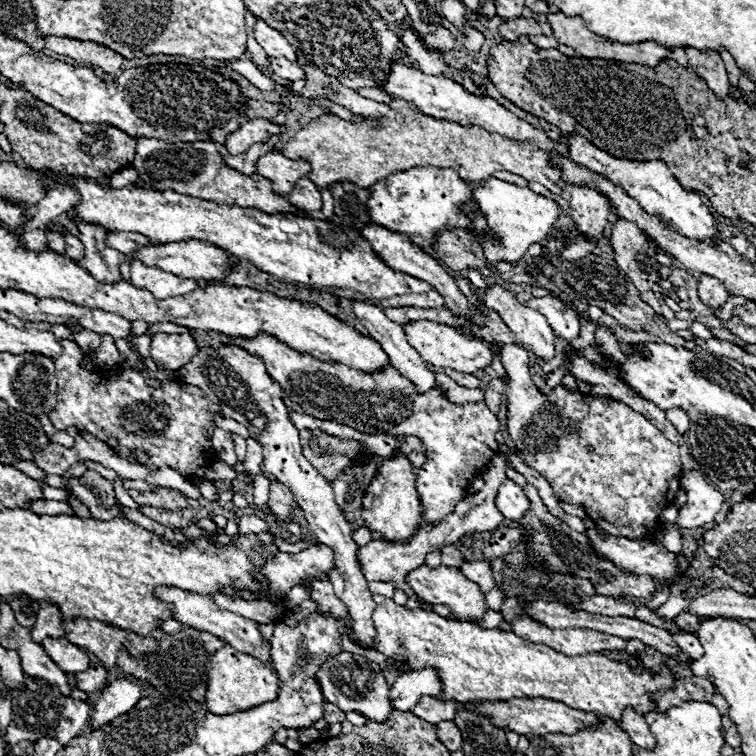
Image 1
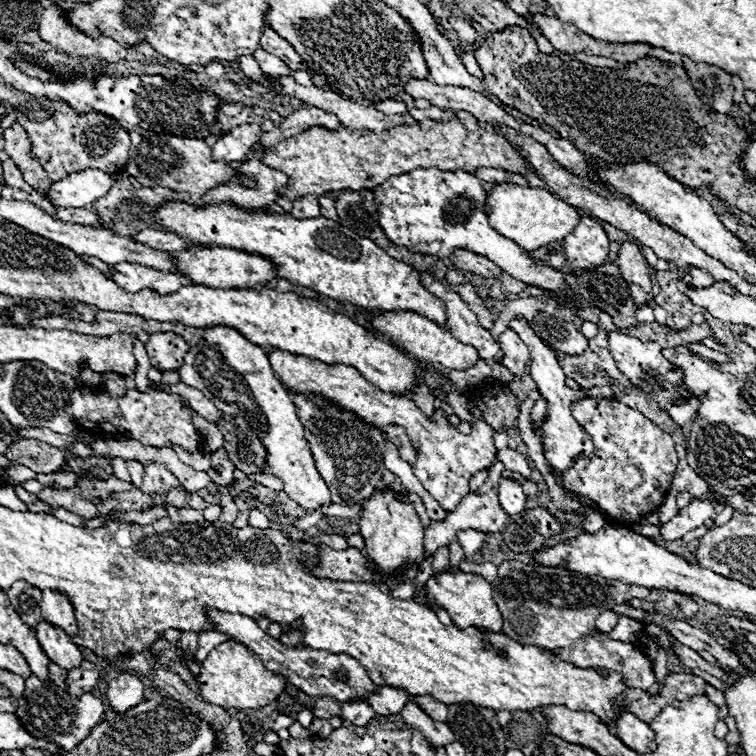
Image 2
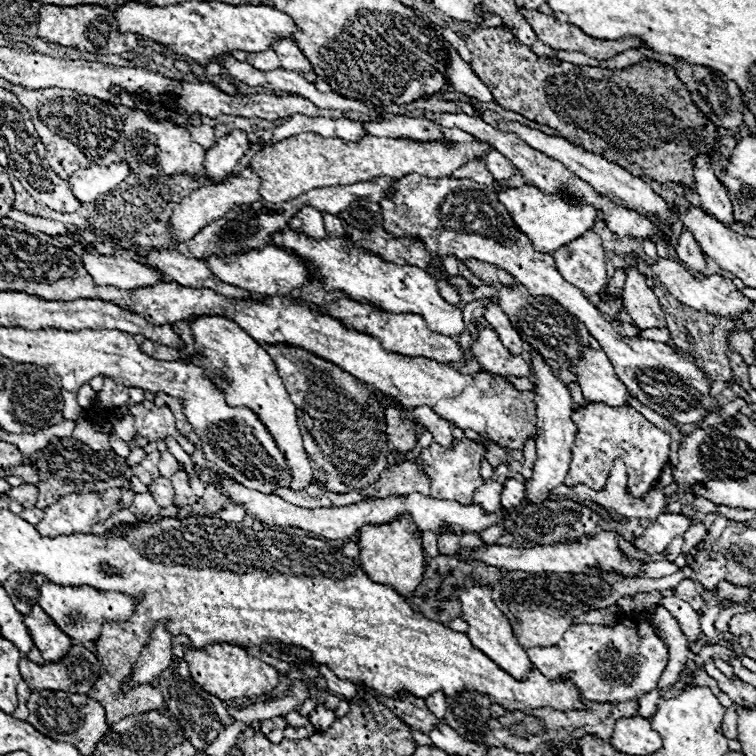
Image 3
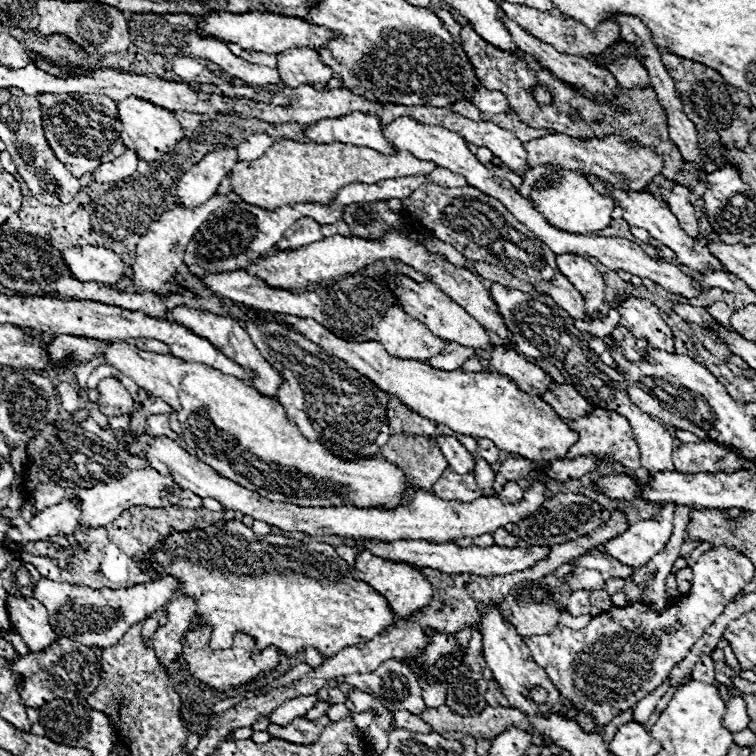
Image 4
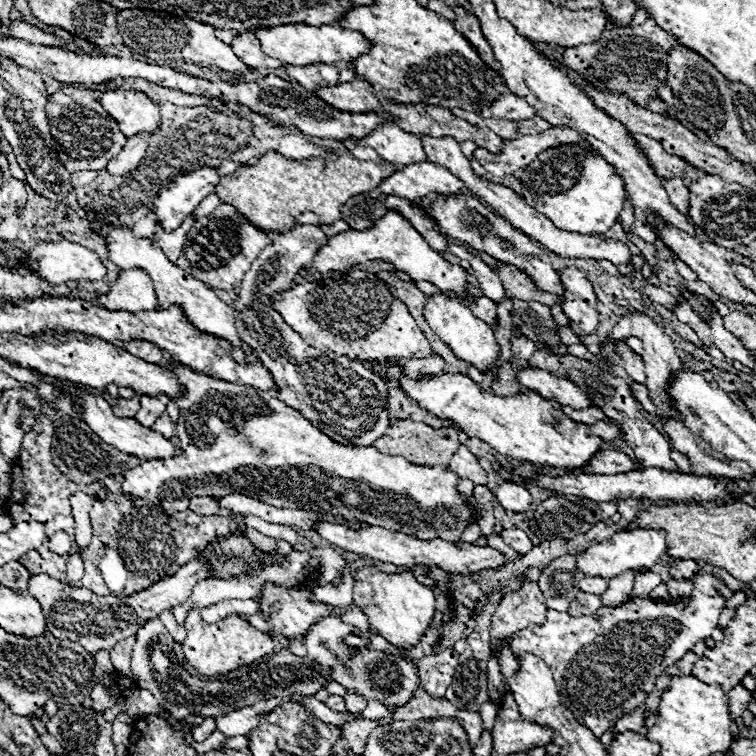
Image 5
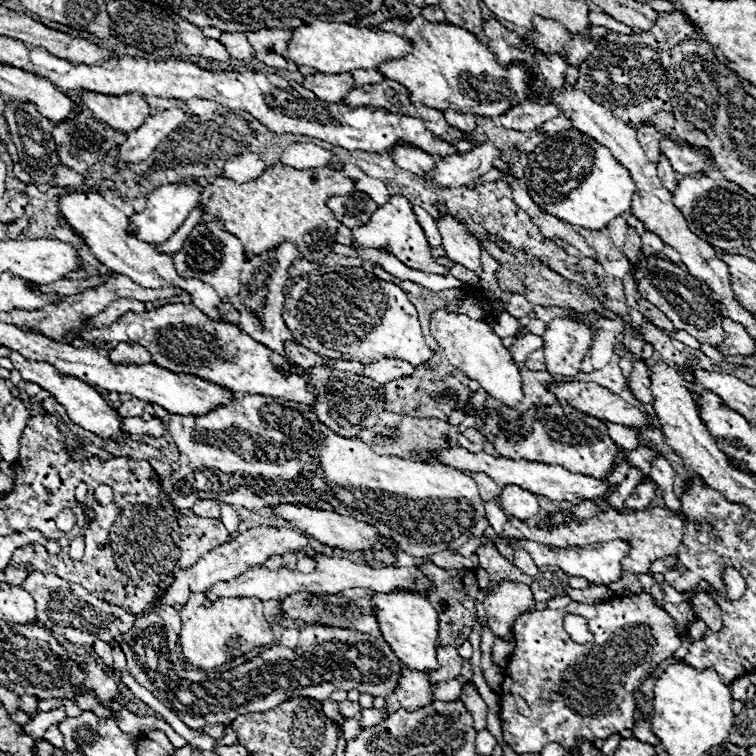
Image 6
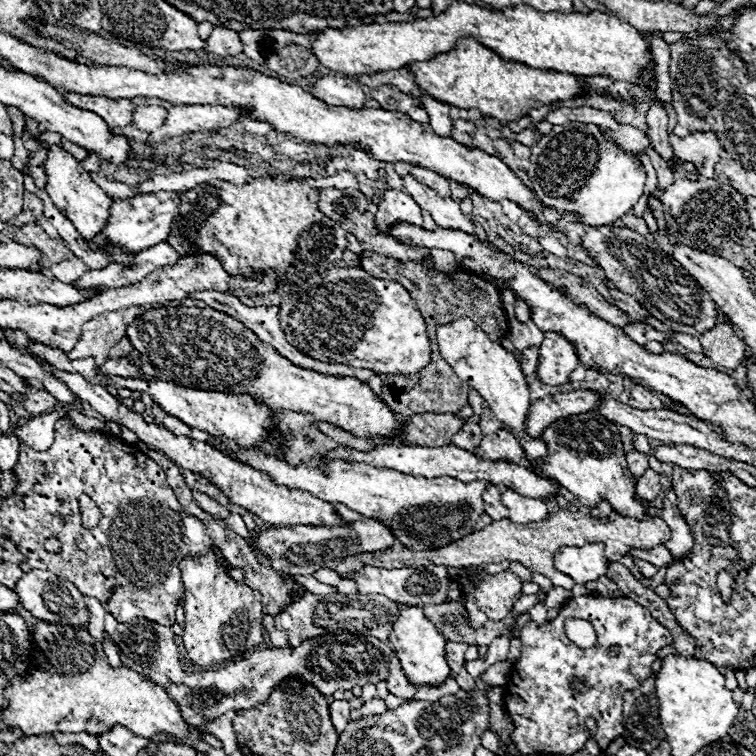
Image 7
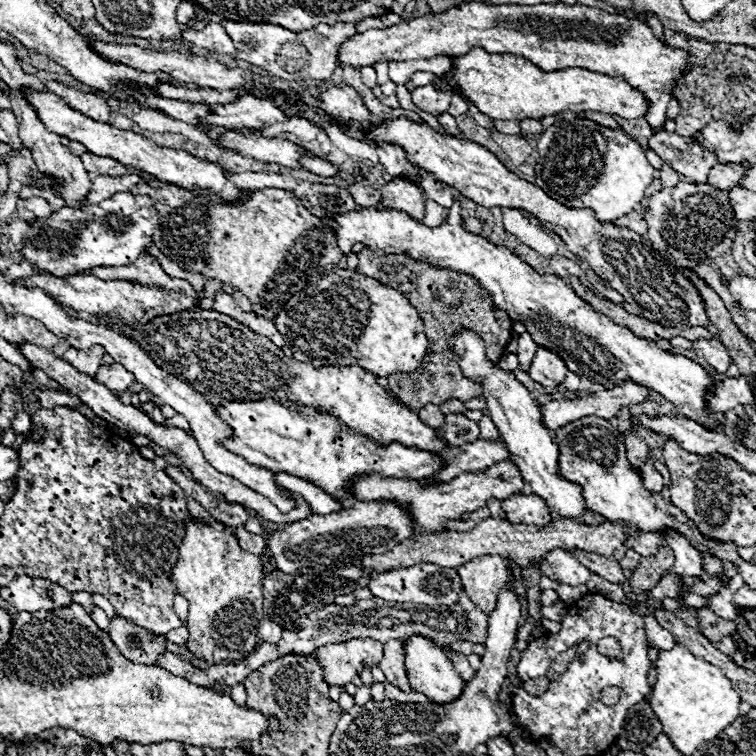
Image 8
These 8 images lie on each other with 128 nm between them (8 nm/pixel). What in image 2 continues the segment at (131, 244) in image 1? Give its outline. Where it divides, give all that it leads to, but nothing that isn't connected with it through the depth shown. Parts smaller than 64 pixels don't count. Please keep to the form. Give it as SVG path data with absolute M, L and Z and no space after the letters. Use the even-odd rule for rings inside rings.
M152 228L138 232L134 236L134 240L148 244L150 248L166 250L166 252L182 252L182 250L188 250L188 248L194 246L194 244L188 244L184 238L176 236L174 232L162 232L162 230L152 230Z

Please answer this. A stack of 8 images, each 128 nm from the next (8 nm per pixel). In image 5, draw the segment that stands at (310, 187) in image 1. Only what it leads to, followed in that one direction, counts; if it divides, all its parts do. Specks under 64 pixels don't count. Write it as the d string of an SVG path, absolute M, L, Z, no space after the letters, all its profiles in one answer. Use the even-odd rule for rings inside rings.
M300 224L288 234L276 236L264 252L252 262L252 268L244 274L242 286L236 300L236 330L240 338L254 348L260 362L270 370L276 386L276 398L284 400L290 408L296 408L304 418L316 424L324 434L340 444L370 446L374 440L384 436L388 428L388 384L366 370L362 362L324 352L310 346L298 332L294 332L282 316L272 308L270 294L288 290L296 274L314 258L320 246L327 242L327 236L317 225ZM342 428L354 432L342 432Z

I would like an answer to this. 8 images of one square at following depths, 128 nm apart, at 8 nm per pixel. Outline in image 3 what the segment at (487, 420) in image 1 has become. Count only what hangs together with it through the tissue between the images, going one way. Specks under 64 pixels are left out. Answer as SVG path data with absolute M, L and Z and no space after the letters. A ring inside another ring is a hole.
M456 440L454 450L446 450L438 446L436 442L422 450L418 456L418 464L426 466L426 474L430 478L430 494L438 500L454 500L460 504L472 504L474 492L484 484L484 478L480 476L480 460L482 452L486 452L478 442L474 440Z

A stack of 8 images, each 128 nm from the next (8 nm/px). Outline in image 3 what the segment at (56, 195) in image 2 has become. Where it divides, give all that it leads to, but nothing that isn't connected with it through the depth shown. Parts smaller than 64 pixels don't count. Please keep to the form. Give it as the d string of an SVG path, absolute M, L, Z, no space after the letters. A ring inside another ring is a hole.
M120 162L110 166L92 164L84 170L74 172L68 180L70 180L74 196L80 202L92 202L100 194L108 194L110 190L118 188L118 184L124 182L128 176L130 176L128 162Z

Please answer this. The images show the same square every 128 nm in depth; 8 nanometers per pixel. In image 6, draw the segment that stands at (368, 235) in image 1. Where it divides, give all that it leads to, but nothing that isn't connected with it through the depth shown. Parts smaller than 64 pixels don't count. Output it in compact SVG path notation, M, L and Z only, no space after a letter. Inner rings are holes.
M562 382L556 384L552 392L556 394L556 398L568 400L570 406L594 418L604 418L612 424L622 424L626 428L650 428L650 420L642 410L630 406L618 394L594 382Z

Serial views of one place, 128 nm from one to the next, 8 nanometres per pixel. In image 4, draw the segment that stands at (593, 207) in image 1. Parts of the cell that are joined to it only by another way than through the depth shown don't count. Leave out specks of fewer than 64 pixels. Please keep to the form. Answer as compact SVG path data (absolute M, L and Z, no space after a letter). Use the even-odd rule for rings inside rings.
M576 254L556 256L556 266L560 268L560 272L564 272L564 276L568 276L568 280L572 280L572 286L584 296L584 308L588 308L588 314L598 316L598 310L604 302L604 280L602 280L602 274L598 272L598 268L592 266L586 258L576 256Z

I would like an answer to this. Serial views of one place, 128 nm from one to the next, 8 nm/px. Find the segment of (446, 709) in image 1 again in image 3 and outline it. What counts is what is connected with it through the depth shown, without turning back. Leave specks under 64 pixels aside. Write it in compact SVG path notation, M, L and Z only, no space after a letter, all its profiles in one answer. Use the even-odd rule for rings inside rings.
M434 692L434 694L430 694L428 698L424 698L424 702L426 702L426 706L428 706L428 710L436 716L436 718L444 718L444 712L446 712L446 696L444 696L444 692Z

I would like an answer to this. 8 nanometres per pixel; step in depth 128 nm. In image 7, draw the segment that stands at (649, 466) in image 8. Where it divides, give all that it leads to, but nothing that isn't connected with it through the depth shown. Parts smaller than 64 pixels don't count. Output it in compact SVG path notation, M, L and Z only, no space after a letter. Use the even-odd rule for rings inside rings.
M648 468L644 476L640 476L636 482L636 494L638 498L646 498L648 502L652 502L660 492L662 492L662 476L652 468Z

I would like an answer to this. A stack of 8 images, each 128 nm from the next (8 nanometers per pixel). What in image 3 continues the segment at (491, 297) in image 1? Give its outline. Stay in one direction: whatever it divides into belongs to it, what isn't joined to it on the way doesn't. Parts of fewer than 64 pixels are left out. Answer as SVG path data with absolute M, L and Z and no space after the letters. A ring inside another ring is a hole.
M532 350L532 370L534 370L534 382L536 382L536 406L538 406L538 438L536 438L536 462L532 470L532 478L524 484L526 486L526 498L524 502L528 504L540 504L542 500L548 498L548 494L564 482L570 466L570 448L574 444L576 436L576 424L572 422L572 398L564 382L560 382L548 364L544 364L544 358Z

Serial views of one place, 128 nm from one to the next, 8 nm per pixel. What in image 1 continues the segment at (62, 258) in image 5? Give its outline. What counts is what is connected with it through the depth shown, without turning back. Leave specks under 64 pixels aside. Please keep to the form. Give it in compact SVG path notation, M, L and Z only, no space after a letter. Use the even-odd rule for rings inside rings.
M130 260L130 284L152 292L160 300L188 294L198 286L194 280L184 280L180 276L160 272L158 268L148 268L146 264L140 264L140 260Z

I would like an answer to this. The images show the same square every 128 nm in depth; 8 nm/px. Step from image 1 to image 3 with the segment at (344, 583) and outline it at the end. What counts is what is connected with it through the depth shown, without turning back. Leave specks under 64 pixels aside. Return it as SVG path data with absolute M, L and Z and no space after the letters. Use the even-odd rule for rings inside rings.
M206 316L206 320L188 320L188 324L196 340L196 354L190 360L202 366L206 376L220 384L222 390L226 390L228 404L248 406L260 416L260 420L266 424L268 432L276 438L276 444L284 452L286 462L292 464L290 488L304 490L306 486L310 486L314 474L296 422L296 406L292 404L290 394L286 392L284 382L278 376L276 364L272 362L268 352L256 340L252 340L252 336L248 336L238 324L232 324L232 320L224 320L220 316Z

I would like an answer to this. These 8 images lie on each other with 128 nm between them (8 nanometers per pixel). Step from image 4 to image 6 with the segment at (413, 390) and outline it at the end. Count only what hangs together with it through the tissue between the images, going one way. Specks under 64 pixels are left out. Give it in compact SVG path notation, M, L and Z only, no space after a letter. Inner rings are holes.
M548 406L536 414L534 430L528 434L528 438L522 438L520 442L508 442L506 440L506 426L504 422L492 412L482 420L482 434L494 444L496 452L500 456L512 458L512 460L532 460L532 462L544 462L544 464L560 464L562 468L568 468L568 472L580 472L586 476L594 476L598 480L606 480L614 470L614 460L618 454L616 442L608 434L608 426L594 418L586 416L584 412L572 408L572 406Z

